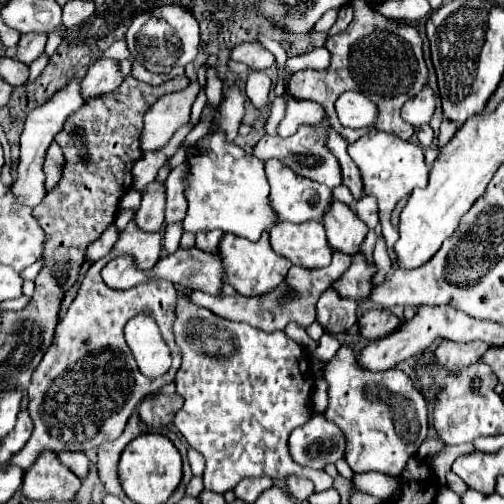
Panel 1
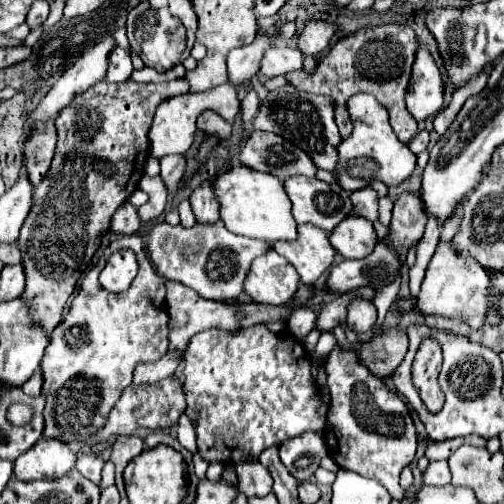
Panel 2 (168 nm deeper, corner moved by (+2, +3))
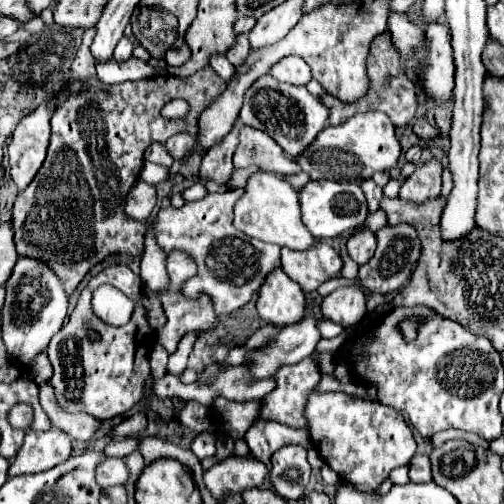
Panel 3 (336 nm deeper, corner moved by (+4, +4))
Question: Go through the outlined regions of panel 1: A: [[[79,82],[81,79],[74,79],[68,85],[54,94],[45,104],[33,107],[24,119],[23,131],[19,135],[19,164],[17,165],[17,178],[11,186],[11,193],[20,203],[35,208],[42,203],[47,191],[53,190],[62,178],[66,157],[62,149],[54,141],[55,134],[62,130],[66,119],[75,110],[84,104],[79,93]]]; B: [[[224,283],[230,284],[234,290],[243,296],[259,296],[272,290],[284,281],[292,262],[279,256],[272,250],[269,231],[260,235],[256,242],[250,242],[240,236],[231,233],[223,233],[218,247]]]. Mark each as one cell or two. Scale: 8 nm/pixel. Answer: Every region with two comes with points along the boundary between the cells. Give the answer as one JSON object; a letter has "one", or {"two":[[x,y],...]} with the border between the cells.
{"A":{"two":[[53,141],[49,144],[44,154],[42,164],[44,188],[46,191]]},"B":"one"}

